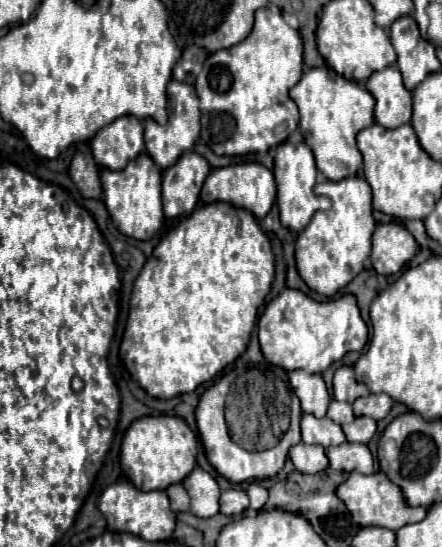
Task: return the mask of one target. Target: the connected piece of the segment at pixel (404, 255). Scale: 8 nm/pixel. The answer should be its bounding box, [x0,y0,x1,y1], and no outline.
[370,223,418,273]

